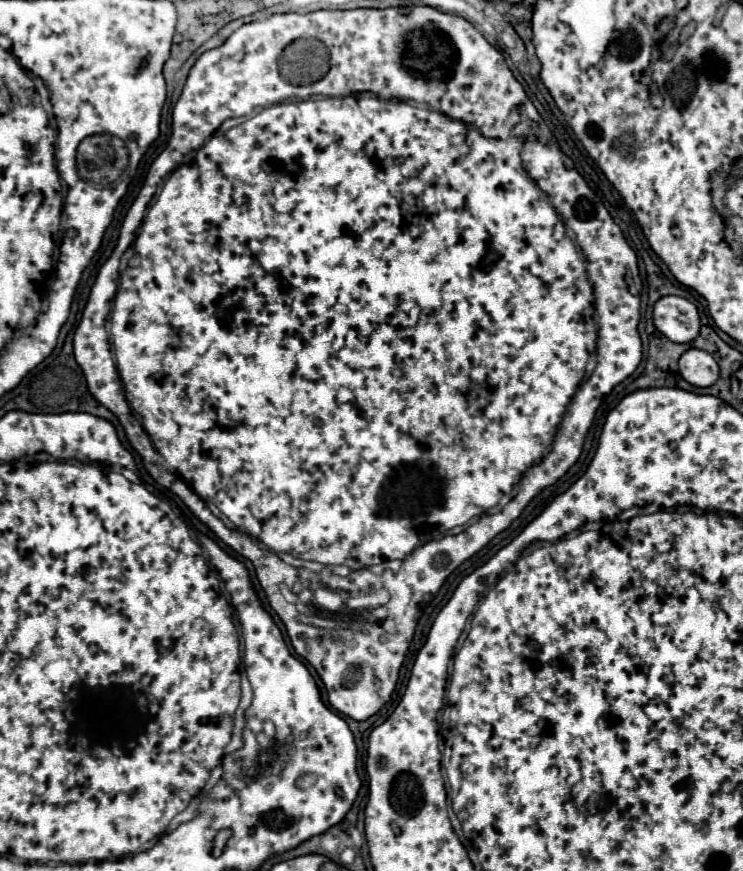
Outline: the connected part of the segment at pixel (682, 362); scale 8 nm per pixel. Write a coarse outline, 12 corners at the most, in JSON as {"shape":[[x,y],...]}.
{"shape":[[690,348],[679,359],[679,373],[695,387],[719,379],[709,353]]}

